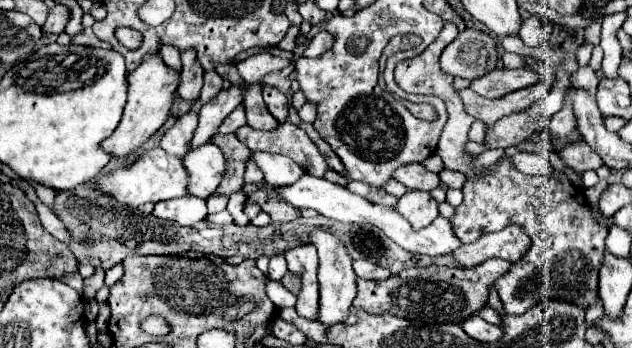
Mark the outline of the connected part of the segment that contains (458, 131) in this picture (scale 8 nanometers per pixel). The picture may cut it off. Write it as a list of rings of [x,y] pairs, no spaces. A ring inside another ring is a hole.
[[[446,22],[444,28],[442,28],[442,32],[440,32],[440,36],[422,54],[418,54],[418,56],[414,56],[410,60],[402,60],[396,66],[396,82],[398,82],[398,86],[404,92],[410,92],[410,94],[436,94],[436,96],[440,96],[446,102],[448,122],[444,124],[444,130],[442,130],[436,154],[442,158],[442,162],[444,162],[446,168],[460,170],[466,176],[466,182],[464,182],[464,188],[462,188],[464,200],[456,208],[454,218],[450,220],[452,230],[454,230],[456,238],[462,244],[472,244],[482,234],[496,232],[496,230],[506,228],[510,224],[522,226],[522,230],[528,234],[530,248],[522,254],[522,258],[516,264],[510,266],[510,270],[504,276],[500,276],[496,280],[496,290],[500,294],[500,300],[504,304],[506,314],[520,316],[520,314],[528,312],[530,308],[534,308],[536,304],[548,302],[548,300],[570,302],[570,304],[576,304],[576,306],[580,306],[580,308],[586,310],[586,308],[590,308],[598,300],[598,270],[600,270],[600,264],[602,264],[602,258],[604,258],[604,238],[606,238],[608,230],[604,226],[600,226],[592,218],[590,206],[588,206],[584,194],[576,194],[576,186],[572,184],[572,180],[564,172],[554,172],[550,176],[528,176],[528,174],[522,174],[520,170],[516,170],[516,166],[514,166],[514,162],[512,162],[510,156],[502,156],[492,166],[480,166],[480,168],[474,166],[476,156],[468,154],[464,150],[464,146],[468,144],[468,130],[470,130],[474,118],[464,112],[462,100],[456,96],[456,90],[452,88],[452,76],[444,74],[442,68],[440,68],[440,62],[438,62],[442,50],[456,36],[458,36],[456,26]]]

